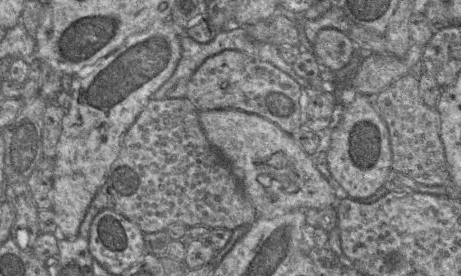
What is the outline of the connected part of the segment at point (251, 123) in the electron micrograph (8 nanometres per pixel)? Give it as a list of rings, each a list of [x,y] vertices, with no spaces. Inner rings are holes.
[[[216,109],[216,110],[208,110],[208,111],[199,111],[198,112],[198,117],[199,117],[199,121],[200,124],[202,126],[202,129],[208,139],[208,141],[210,142],[210,144],[213,146],[213,148],[222,156],[222,158],[228,163],[233,175],[235,176],[235,178],[238,180],[238,182],[240,183],[242,189],[244,190],[245,194],[248,196],[249,200],[252,202],[253,207],[255,208],[257,214],[259,217],[263,217],[263,218],[267,218],[267,219],[272,219],[278,216],[281,216],[289,211],[293,211],[293,210],[298,210],[298,209],[302,209],[302,210],[306,210],[306,209],[324,209],[327,207],[334,207],[336,206],[338,200],[341,198],[341,196],[345,196],[345,195],[340,195],[337,190],[328,182],[328,180],[326,178],[324,178],[324,176],[320,173],[320,171],[317,169],[317,167],[314,164],[314,161],[312,159],[312,157],[310,155],[308,155],[303,149],[302,147],[291,137],[291,135],[289,133],[286,133],[285,131],[283,131],[282,129],[280,129],[277,125],[275,125],[274,123],[272,123],[271,121],[258,116],[256,114],[251,114],[251,113],[247,113],[247,112],[243,112],[241,110],[237,110],[237,109]]]

